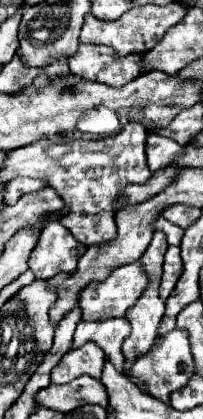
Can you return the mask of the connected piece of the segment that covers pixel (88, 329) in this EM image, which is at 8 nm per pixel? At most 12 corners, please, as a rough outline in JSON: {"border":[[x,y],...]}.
{"border":[[126,316],[80,322],[74,348],[96,342],[122,372],[122,342],[130,334]]}

